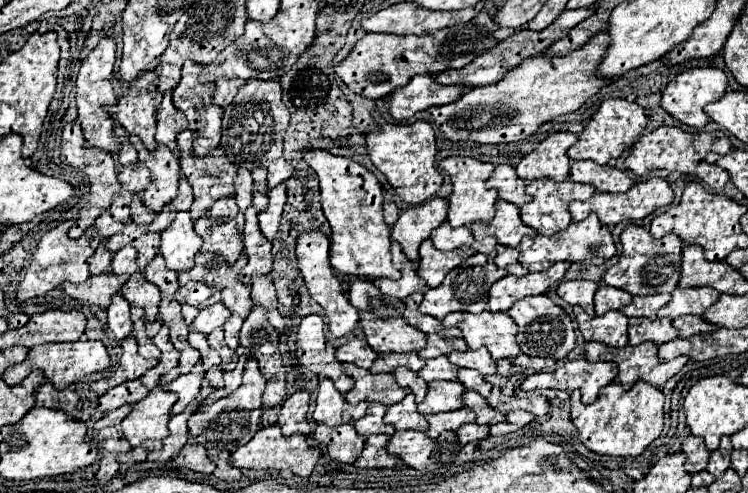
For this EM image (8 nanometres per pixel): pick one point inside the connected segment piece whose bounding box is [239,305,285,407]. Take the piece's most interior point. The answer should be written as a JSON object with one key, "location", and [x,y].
{"location":[257,335]}

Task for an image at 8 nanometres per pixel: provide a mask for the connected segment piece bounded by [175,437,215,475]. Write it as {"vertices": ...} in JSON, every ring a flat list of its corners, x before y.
{"vertices":[[189,437,189,441,181,449,181,453,175,457,175,461,181,467,187,467,187,469,199,471,199,473,207,473,207,475,213,473,213,469,215,469,215,463,207,457,207,449,201,443,193,441,193,437]]}

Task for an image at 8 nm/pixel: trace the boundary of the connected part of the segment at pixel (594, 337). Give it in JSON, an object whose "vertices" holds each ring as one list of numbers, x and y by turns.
{"vertices":[[573,307,575,321,585,341,597,341,607,347,627,345,627,317,621,311,607,311,601,317,589,317,581,307]]}

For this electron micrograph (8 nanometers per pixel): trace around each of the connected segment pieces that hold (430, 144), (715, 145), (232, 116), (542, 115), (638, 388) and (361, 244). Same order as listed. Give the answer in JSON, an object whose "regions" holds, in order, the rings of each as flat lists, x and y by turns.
{"regions":[[[373,111,371,117,377,123,377,129,365,133,365,141,373,165,387,177,401,201,417,205,431,199,443,185,443,175,435,163,437,145,433,127,427,121,417,121,413,125,393,125,387,123,379,111]],[[659,127,653,133,639,137,637,143,633,143,629,157,625,159,625,167,639,177,647,175,653,169,679,171,679,173,699,177,711,189,723,189,729,183,729,173,725,173,725,169,721,169,717,165,709,165,705,161,705,155,711,151,723,155,723,153,729,153,729,149,731,149,731,141,723,131,687,133,687,131,681,131,679,127]],[[249,79,239,93,235,95,233,103,223,109,223,137,221,147,225,149,229,161,237,167,255,169,259,165,267,167,267,183,275,187,287,181,293,173,293,165,283,159,283,135,289,125,289,111,281,101,281,85,279,81,263,81,263,79]],[[597,33,585,47,563,57,529,57,511,69,499,83,469,89,461,99,449,105,433,107,433,119,449,141,509,143,531,137,543,123,559,115,577,111,587,99,609,85,611,79,599,77,599,63,609,47,609,33]],[[637,381,629,391,625,391,621,383,609,383,599,391,595,403,583,405,579,391,571,391,571,421,577,427,583,445,593,453,635,457,663,431,663,393,645,381]],[[321,149,303,151,303,159,319,177,321,209,331,225,331,267,365,279,399,279,401,273,391,265,391,235,387,223,383,221,383,191,377,177,351,157,335,157]]]}

